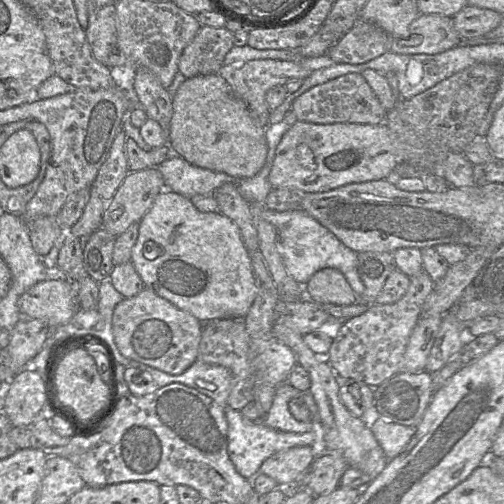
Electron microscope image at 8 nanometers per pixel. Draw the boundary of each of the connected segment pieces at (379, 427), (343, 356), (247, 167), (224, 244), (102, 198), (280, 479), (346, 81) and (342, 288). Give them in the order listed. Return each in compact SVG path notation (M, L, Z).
M377 416L372 417L369 426L388 460L398 456L416 432L415 427L389 422Z
M423 270L410 277L406 294L392 304L372 304L363 314L346 320L324 357L341 379L353 379L375 388L402 370L408 340L421 318L422 307L434 283Z
M220 75L188 78L171 99L173 115L168 145L175 155L193 165L226 173L236 179L253 177L263 168L268 153L266 127L252 116L247 105L232 93Z
M171 190L162 191L140 220L130 261L145 287L202 323L217 319L244 319L257 294L250 252L237 224L221 212L199 211L190 198Z
M120 130L114 138L109 155L100 167L90 188L90 196L79 220L69 230L69 235L88 238L101 227L103 214L118 187L129 173L125 142L127 136Z
M296 446L273 454L266 459L259 473L273 478L279 488L290 488L310 468L315 458L311 446Z
M349 73L310 88L293 101L291 109L298 121L314 124L380 124L385 122L387 114L369 84L359 73Z
M335 268L316 272L305 285L305 297L319 304L354 305L358 296L345 276Z

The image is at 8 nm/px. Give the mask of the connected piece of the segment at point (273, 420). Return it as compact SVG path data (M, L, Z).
M289 382L276 387L270 410L259 422L265 426L284 432L306 433L317 429L313 420L301 422L296 420L289 411L288 404L292 399L298 399L302 391L294 388Z

